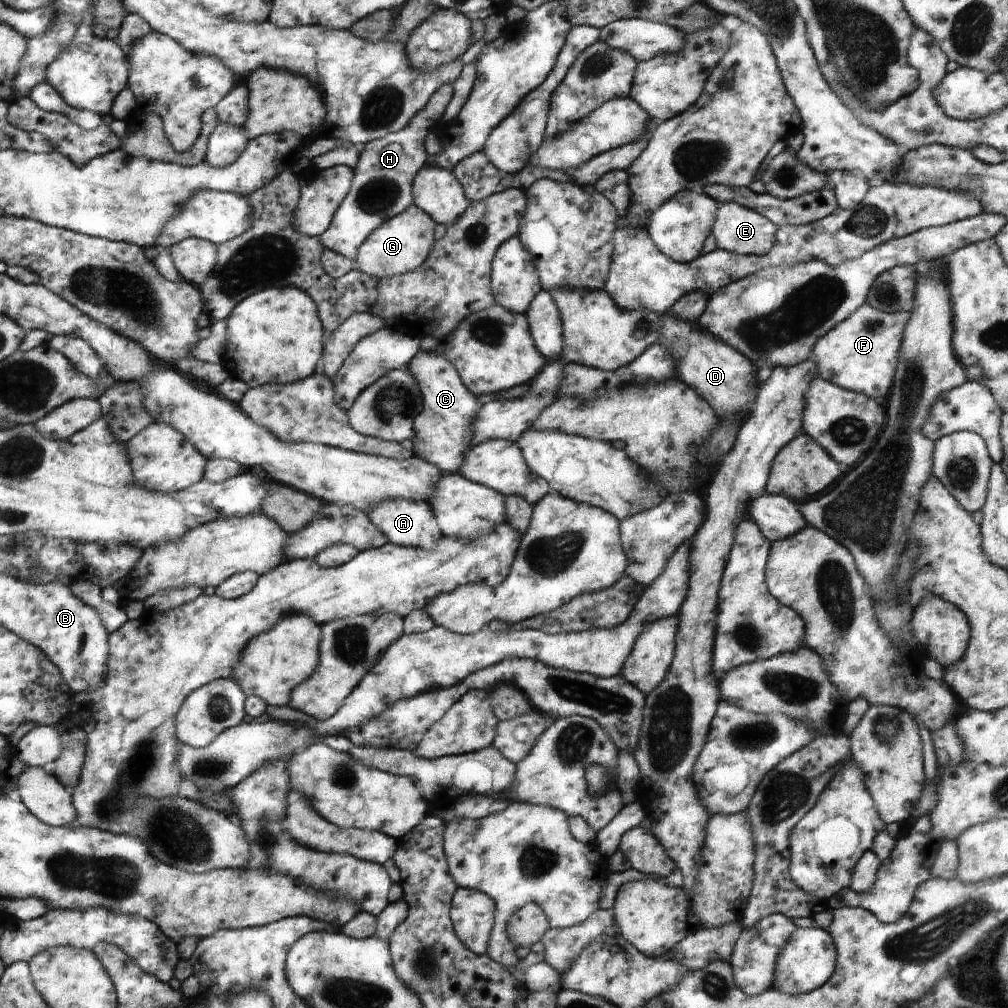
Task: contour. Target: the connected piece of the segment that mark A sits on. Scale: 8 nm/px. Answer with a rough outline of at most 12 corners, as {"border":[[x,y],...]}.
{"border":[[386,500],[366,514],[389,542],[434,548],[443,535],[426,502]]}

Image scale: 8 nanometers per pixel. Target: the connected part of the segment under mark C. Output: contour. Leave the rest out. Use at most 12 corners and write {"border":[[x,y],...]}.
{"border":[[444,356],[407,368],[423,398],[409,445],[448,475],[482,404]]}

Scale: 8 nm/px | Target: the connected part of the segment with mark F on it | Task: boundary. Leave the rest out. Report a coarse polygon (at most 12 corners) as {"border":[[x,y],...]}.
{"border":[[864,303],[810,358],[832,384],[887,398],[910,310]]}

